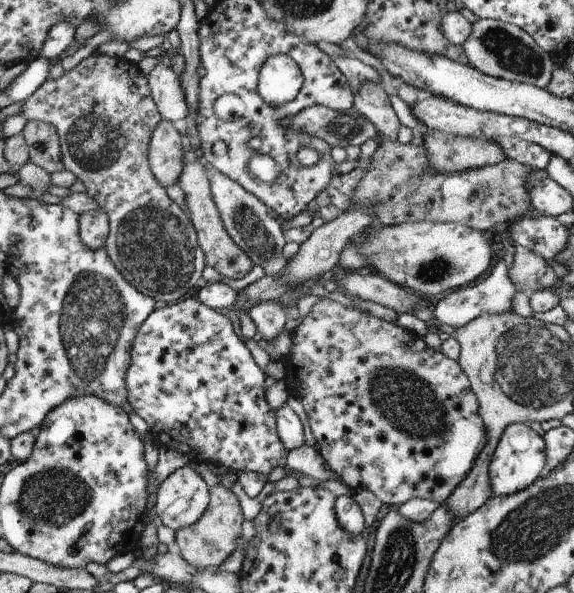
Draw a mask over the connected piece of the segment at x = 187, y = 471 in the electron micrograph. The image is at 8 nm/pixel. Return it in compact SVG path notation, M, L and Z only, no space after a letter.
M190 466L168 475L156 495L155 520L173 531L196 523L209 504L209 487Z

